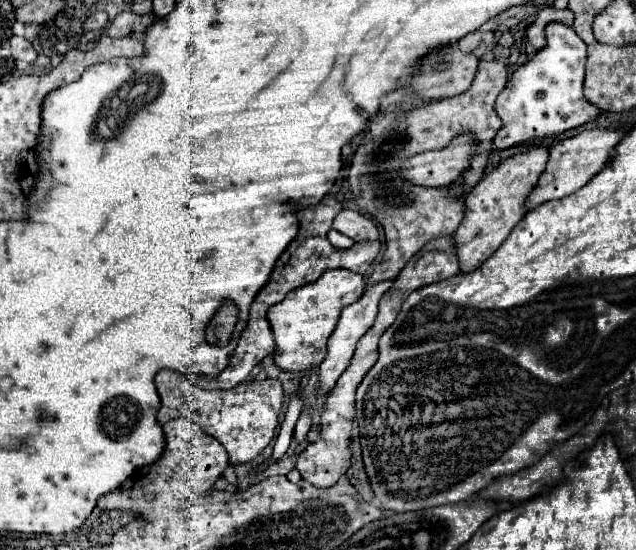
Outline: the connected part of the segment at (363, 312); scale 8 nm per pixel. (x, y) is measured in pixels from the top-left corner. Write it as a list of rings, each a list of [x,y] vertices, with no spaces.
[[[383,281],[383,283],[373,285],[371,289],[367,289],[367,291],[363,293],[363,297],[361,297],[357,303],[353,303],[353,305],[349,305],[349,307],[343,309],[341,319],[339,319],[339,323],[337,323],[337,327],[335,327],[335,333],[333,333],[333,335],[329,337],[329,341],[327,341],[325,361],[323,361],[323,363],[319,365],[319,369],[317,369],[317,373],[319,373],[319,391],[317,391],[317,393],[319,393],[319,395],[327,395],[327,393],[335,387],[339,375],[341,375],[341,373],[347,369],[347,365],[351,363],[355,345],[357,345],[357,341],[369,331],[369,327],[373,325],[373,321],[375,321],[375,317],[377,317],[379,299],[381,299],[381,295],[391,287],[391,283],[393,283],[393,281]]]

